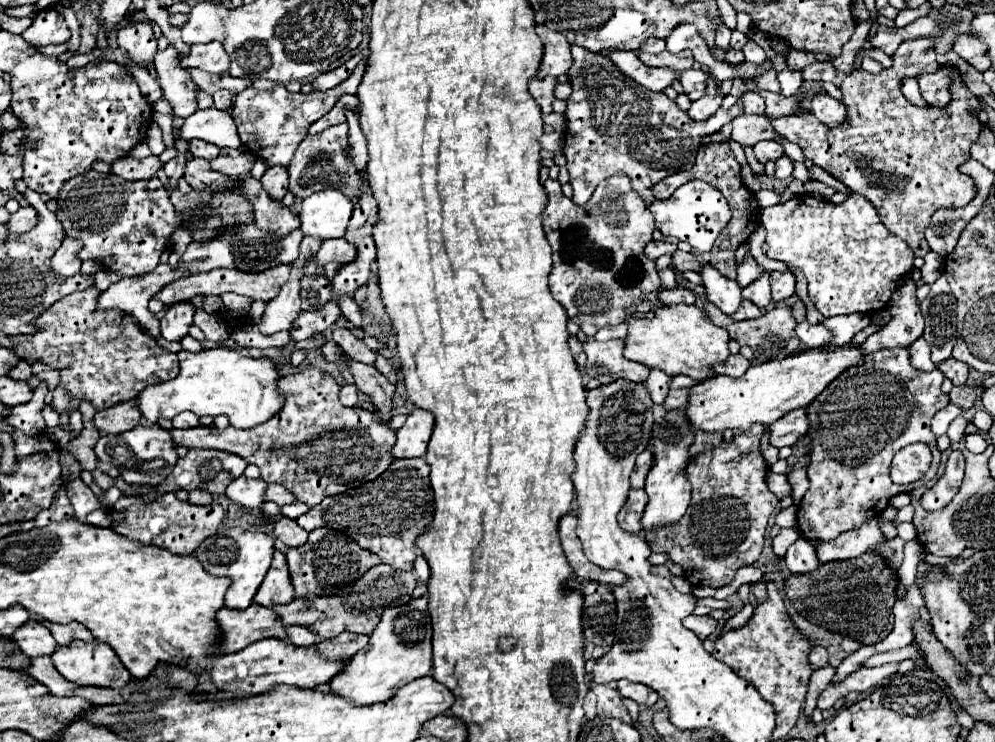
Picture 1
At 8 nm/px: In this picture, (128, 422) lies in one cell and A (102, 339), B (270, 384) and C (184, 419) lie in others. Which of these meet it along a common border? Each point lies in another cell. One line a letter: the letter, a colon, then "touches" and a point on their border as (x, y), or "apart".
A: touches (114, 404)
B: touches (138, 409)
C: apart

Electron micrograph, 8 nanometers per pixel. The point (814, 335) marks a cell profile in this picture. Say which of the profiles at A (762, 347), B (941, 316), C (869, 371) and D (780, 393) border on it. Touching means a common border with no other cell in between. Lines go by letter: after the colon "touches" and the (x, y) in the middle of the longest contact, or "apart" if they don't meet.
A: touches (798, 336)
B: apart
C: apart
D: touches (814, 347)

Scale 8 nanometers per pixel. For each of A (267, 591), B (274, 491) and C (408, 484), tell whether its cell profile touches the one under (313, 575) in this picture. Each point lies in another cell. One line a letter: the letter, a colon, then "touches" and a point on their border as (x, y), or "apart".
A: touches (289, 575)
B: apart
C: touches (352, 539)

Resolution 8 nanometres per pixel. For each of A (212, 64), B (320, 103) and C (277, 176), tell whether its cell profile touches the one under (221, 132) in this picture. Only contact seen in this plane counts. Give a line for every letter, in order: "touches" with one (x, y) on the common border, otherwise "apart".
A: apart
B: touches (236, 129)
C: apart

